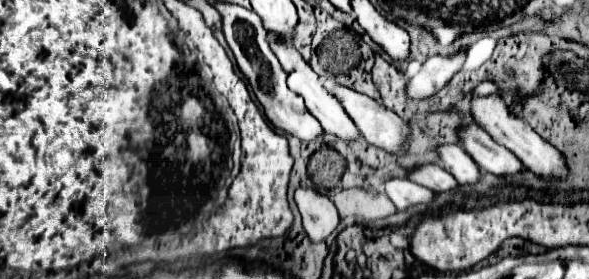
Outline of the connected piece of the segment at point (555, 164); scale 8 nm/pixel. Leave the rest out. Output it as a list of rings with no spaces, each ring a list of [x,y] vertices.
[[[499,93],[473,95],[471,117],[477,127],[483,127],[483,131],[489,133],[491,139],[499,141],[499,145],[503,145],[505,149],[511,149],[511,153],[515,153],[531,171],[535,171],[547,179],[559,179],[567,173],[563,155],[553,145],[549,145],[545,139],[541,139],[531,127],[523,125],[523,119],[515,117],[515,113],[511,113],[511,109],[507,109],[507,105],[503,105],[503,99],[499,97]]]

